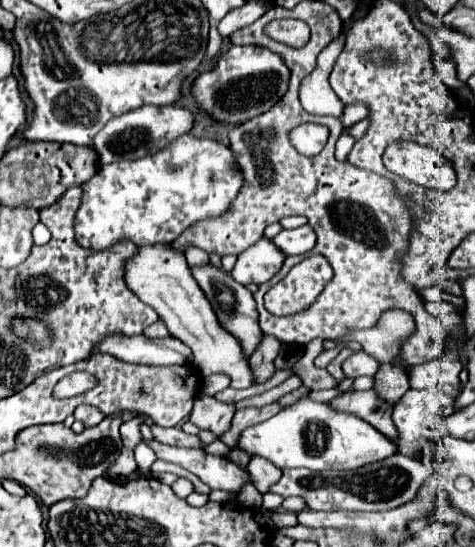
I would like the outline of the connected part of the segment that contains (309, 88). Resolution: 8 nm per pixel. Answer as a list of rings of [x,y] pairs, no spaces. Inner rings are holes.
[[[352,16],[350,20],[344,22],[344,30],[342,30],[342,38],[332,42],[328,48],[324,48],[318,56],[318,66],[314,68],[314,72],[310,76],[306,76],[300,84],[300,102],[304,106],[306,112],[310,114],[320,114],[320,116],[334,116],[340,118],[344,114],[344,104],[342,100],[334,94],[334,90],[328,84],[328,74],[332,72],[332,66],[338,58],[338,54],[344,48],[344,32],[346,28],[356,22],[356,18]]]

